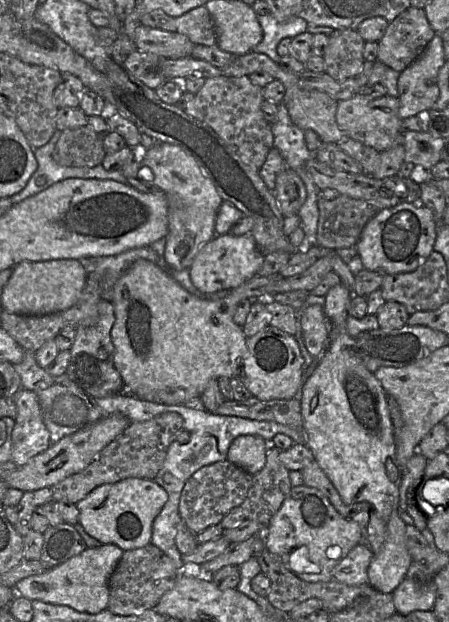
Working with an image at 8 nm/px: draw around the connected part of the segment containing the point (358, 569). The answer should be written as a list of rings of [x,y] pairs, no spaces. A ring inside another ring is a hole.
[[[359,543],[333,569],[333,579],[349,586],[368,584],[368,568],[373,557],[371,549]]]

